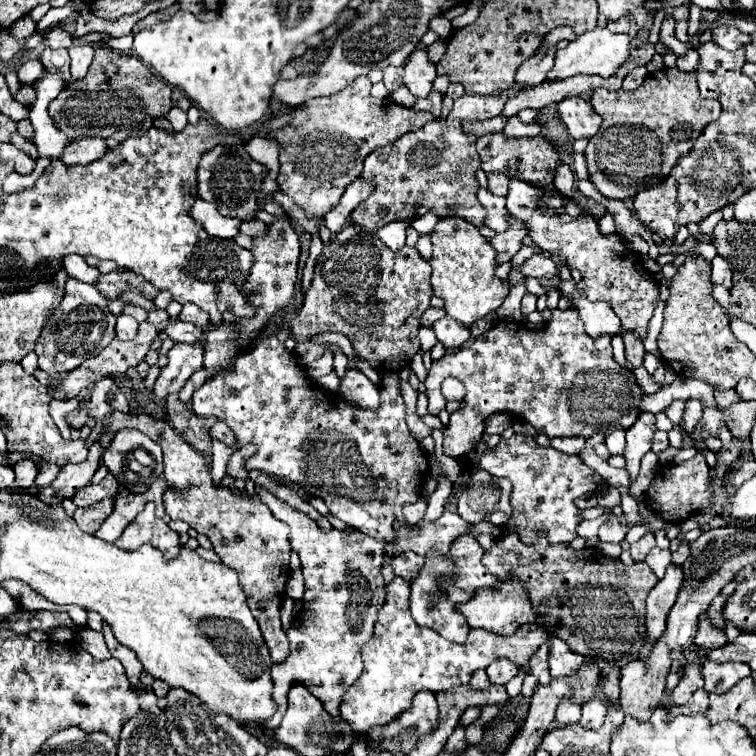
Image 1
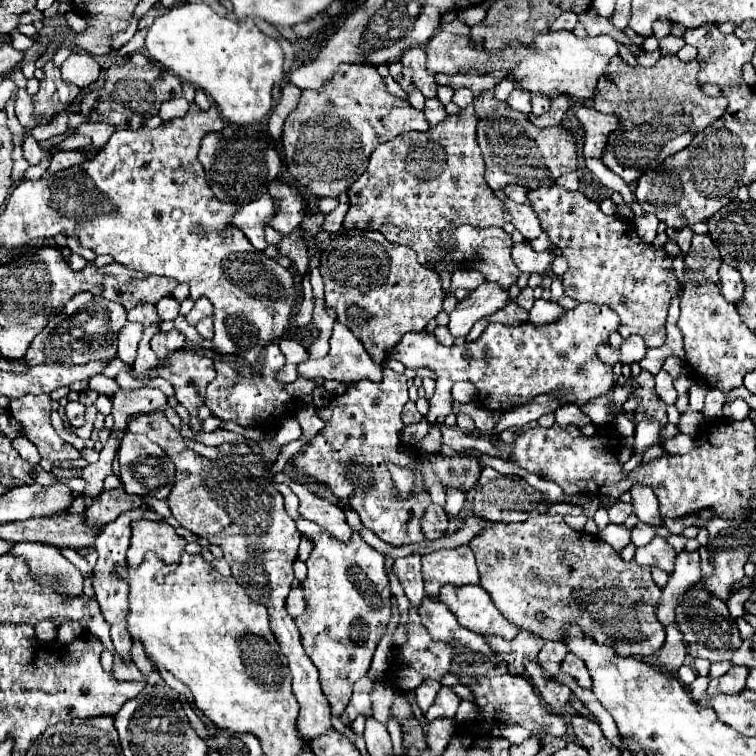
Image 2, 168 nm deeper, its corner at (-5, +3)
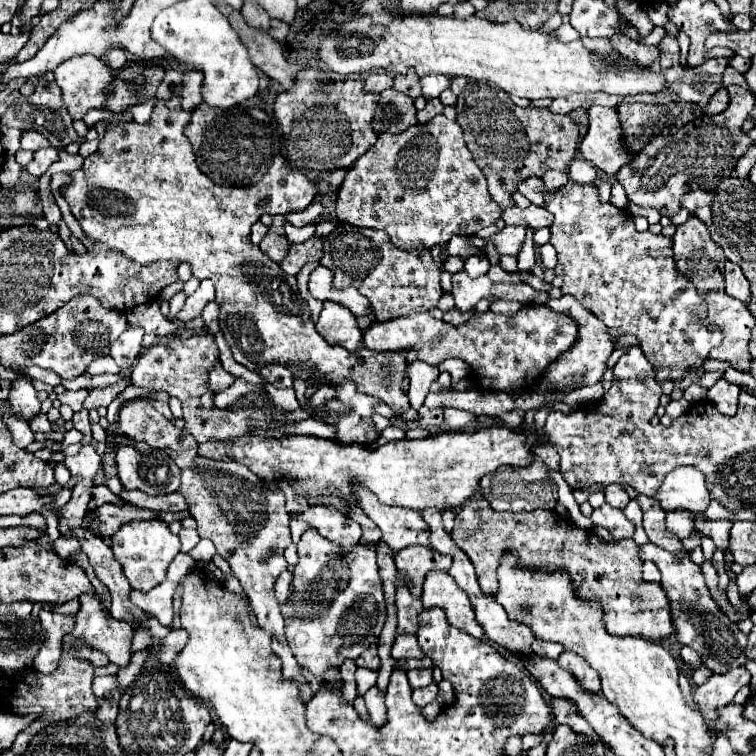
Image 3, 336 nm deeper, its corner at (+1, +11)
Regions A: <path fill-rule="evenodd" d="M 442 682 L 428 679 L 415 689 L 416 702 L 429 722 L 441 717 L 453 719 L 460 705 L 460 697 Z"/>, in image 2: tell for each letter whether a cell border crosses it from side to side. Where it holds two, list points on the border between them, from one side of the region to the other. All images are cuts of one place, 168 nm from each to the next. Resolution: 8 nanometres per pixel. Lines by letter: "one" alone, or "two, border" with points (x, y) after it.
A: two, border (442, 685), (435, 694), (434, 700), (423, 712)

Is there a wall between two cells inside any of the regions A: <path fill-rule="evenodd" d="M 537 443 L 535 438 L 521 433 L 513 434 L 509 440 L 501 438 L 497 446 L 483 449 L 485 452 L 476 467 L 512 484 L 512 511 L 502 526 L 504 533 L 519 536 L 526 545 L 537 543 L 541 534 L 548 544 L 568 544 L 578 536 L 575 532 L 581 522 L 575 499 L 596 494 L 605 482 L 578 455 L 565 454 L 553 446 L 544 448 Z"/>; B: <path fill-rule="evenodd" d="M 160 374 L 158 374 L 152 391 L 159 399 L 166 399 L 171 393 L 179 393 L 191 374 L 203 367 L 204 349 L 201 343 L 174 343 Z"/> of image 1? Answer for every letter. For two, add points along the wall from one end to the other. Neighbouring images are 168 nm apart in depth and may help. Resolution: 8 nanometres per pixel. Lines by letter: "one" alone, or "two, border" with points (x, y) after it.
A: one
B: one

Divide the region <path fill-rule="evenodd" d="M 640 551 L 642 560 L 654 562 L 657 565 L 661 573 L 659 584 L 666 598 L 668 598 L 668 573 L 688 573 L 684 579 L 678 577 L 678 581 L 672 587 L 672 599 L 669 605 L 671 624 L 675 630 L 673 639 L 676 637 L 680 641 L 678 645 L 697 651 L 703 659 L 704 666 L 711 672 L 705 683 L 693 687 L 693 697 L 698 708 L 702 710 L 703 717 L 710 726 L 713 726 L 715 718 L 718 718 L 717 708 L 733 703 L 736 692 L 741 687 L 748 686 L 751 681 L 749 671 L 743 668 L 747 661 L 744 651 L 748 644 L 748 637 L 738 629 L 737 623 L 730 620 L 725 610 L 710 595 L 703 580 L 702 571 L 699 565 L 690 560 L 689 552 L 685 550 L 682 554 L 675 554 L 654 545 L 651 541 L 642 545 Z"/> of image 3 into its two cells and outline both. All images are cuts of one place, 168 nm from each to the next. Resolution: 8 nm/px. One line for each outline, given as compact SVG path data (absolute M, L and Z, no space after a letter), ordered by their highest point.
M651 541L642 545L640 551L642 560L654 562L657 565L661 573L659 584L666 598L668 598L668 573L688 573L684 579L678 577L678 581L672 587L672 599L669 601L671 624L675 630L673 639L676 637L680 641L678 645L697 651L709 672L726 673L726 670L745 665L747 657L744 651L748 644L748 637L738 629L737 623L730 620L725 610L710 595L703 580L702 571L699 565L690 560L689 552L685 550L682 554L675 554L654 545Z
M740 666L726 670L726 673L711 672L705 683L693 687L694 701L710 726L718 718L717 708L733 703L736 692L749 685L750 677L749 671Z

